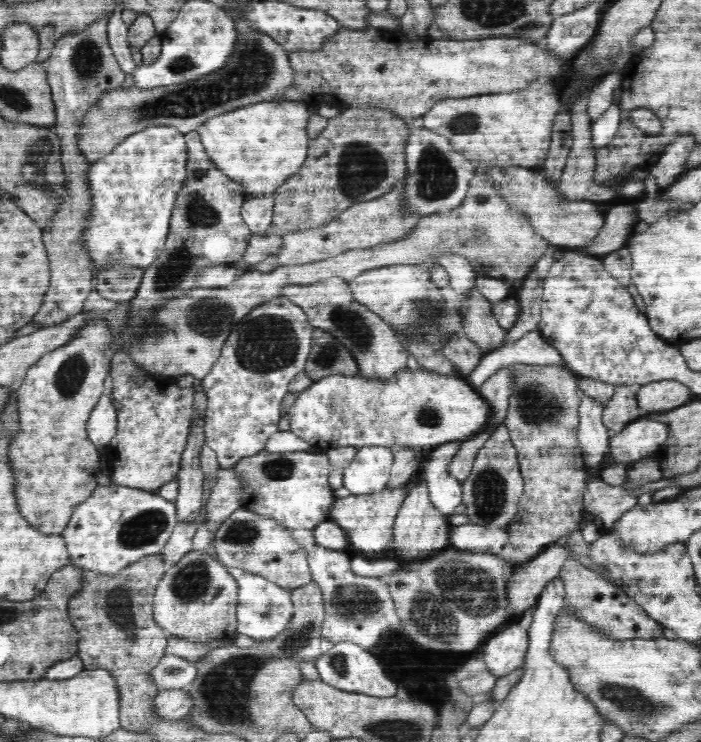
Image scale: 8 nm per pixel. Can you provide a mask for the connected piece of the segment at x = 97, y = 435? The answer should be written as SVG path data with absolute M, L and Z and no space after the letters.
M113 394L102 395L94 407L86 424L88 438L97 450L104 450L116 436L118 413L114 407Z

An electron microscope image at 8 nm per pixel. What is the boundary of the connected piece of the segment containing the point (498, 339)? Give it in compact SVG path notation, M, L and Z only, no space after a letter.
M474 290L472 295L463 298L459 311L465 333L485 353L498 350L508 338L508 329L499 326L491 305L478 290Z

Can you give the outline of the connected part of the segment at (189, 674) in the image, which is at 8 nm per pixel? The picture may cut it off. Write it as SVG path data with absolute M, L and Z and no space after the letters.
M164 655L151 670L150 677L158 690L187 689L196 678L196 665L178 655Z

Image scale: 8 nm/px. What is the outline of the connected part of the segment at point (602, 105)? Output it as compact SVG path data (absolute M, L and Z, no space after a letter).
M622 72L604 74L591 88L590 96L588 96L588 104L586 106L586 113L590 115L590 119L593 121L598 120L601 114L606 112L606 109L614 104L614 90L621 88L622 76Z

